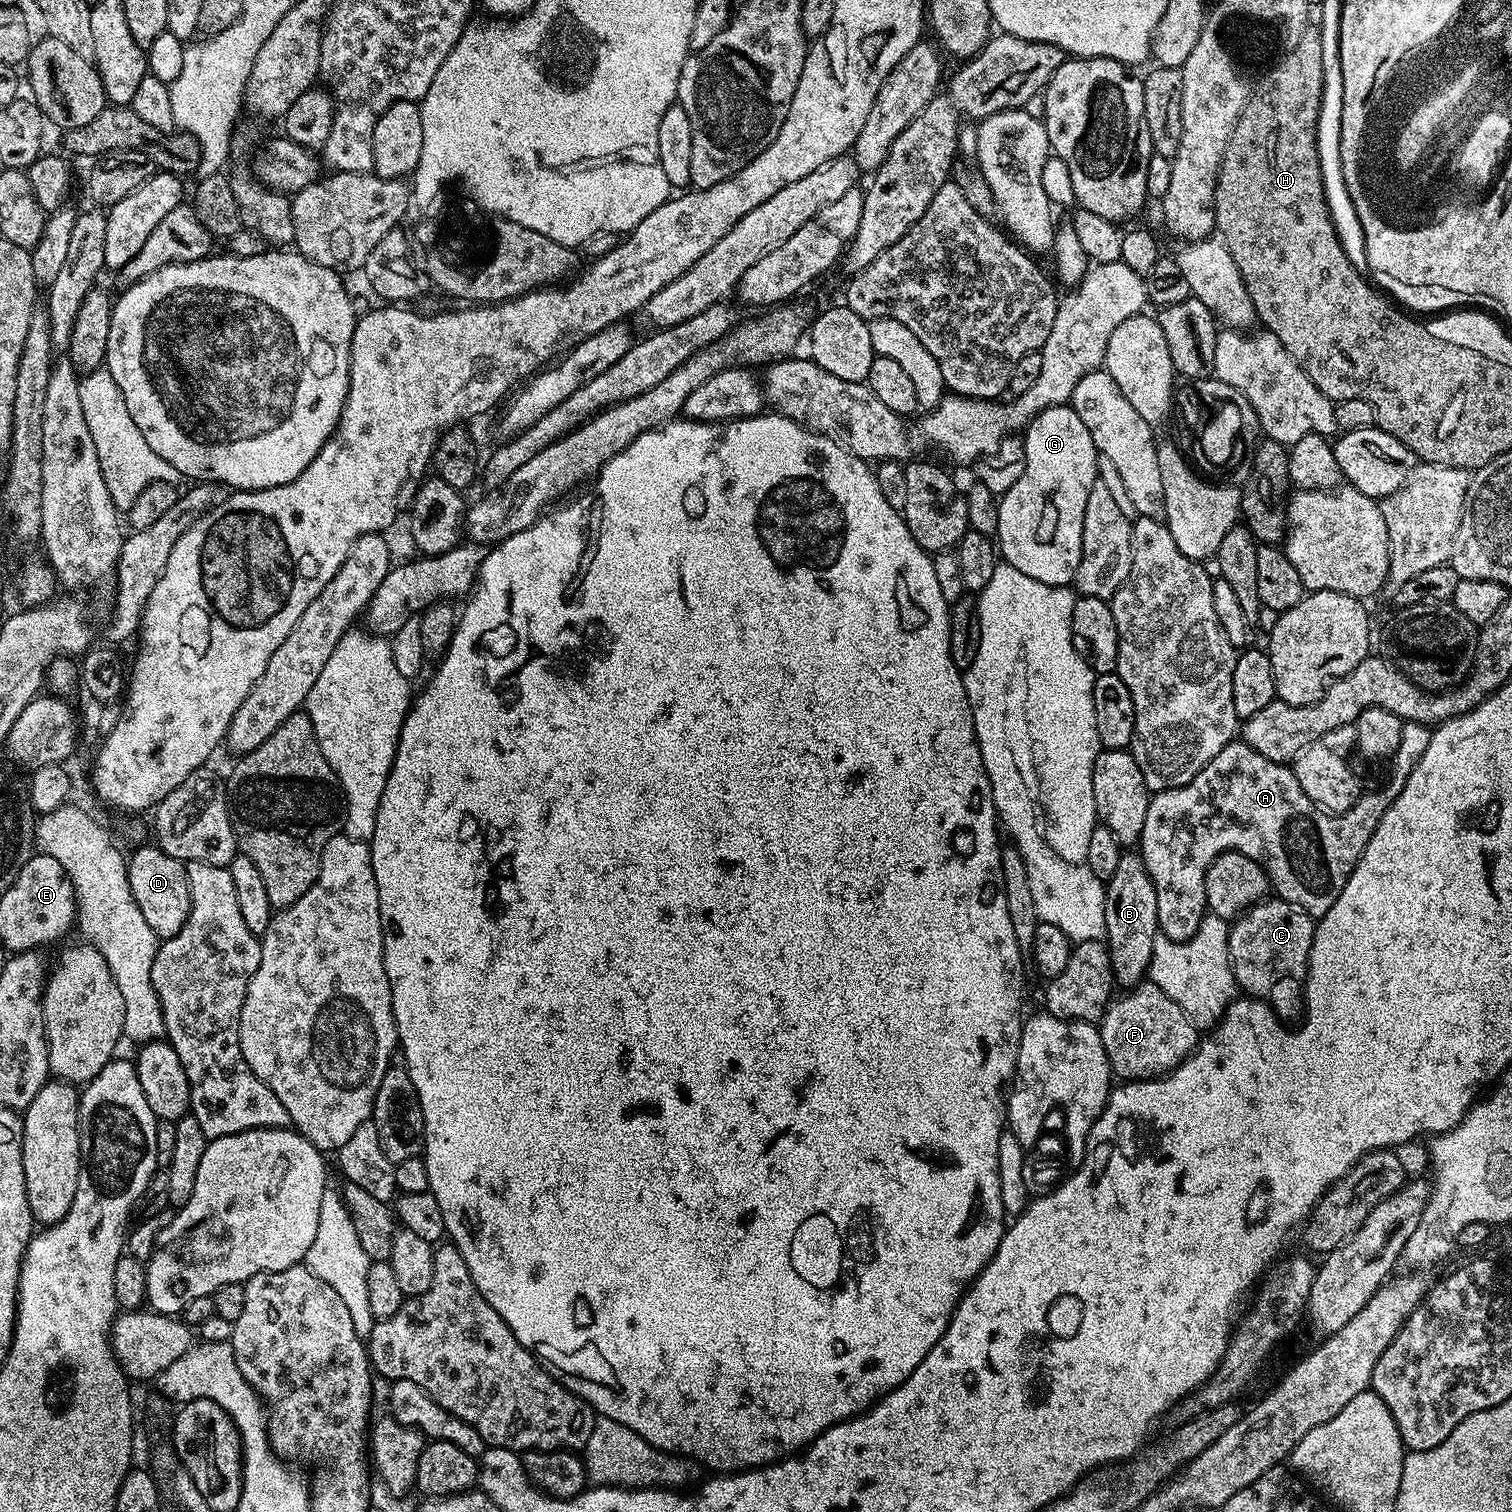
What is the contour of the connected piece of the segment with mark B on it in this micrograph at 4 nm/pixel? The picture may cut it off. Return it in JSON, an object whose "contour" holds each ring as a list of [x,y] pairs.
{"contour":[[[1125,851],[1118,858],[1118,870],[1106,881],[1104,890],[1106,898],[1106,943],[1110,962],[1112,963],[1112,975],[1121,989],[1131,990],[1147,977],[1148,967],[1154,954],[1154,942],[1156,941],[1160,927],[1158,926],[1158,894],[1154,894],[1154,882],[1146,870],[1146,862],[1140,857],[1139,851]]]}

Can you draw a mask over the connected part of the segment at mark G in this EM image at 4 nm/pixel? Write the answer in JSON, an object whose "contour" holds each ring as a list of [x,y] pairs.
{"contour":[[[1068,404],[1039,412],[1023,429],[1022,439],[1026,450],[1026,470],[1022,470],[1022,478],[1018,478],[1018,482],[999,497],[994,540],[1003,563],[1014,566],[1014,570],[1022,570],[1022,574],[1038,582],[1046,582],[1051,588],[1062,588],[1075,581],[1078,562],[1082,560],[1082,522],[1086,518],[1090,486],[1094,486],[1098,479],[1098,453],[1085,423]]]}

